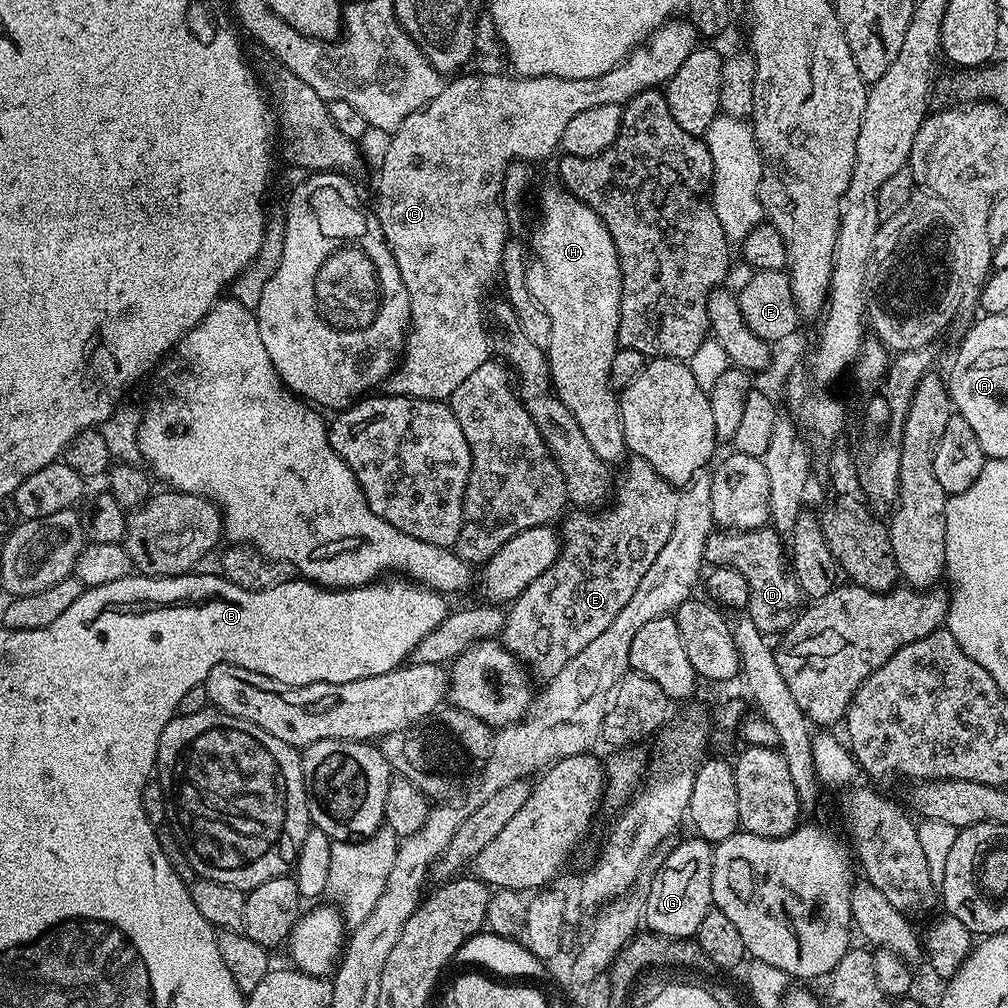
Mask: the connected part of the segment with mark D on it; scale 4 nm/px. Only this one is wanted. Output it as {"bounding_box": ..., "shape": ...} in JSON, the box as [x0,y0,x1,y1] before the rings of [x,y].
{"bounding_box":[704,526,802,634],"shape":[[[771,526],[755,528],[749,532],[735,530],[713,530],[706,538],[704,559],[709,565],[717,568],[733,568],[746,578],[750,586],[750,602],[746,615],[765,634],[783,634],[796,621],[801,611],[802,593],[789,561],[786,559],[786,548],[780,545],[781,533]]]}

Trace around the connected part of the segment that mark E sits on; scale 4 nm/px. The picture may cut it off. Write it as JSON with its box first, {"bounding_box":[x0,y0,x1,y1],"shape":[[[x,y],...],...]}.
{"bounding_box":[503,455,680,681],"shape":[[[629,455],[623,468],[624,473],[615,481],[610,503],[599,513],[600,532],[584,532],[585,513],[580,510],[569,511],[563,517],[564,525],[558,528],[562,543],[554,566],[550,566],[546,574],[538,574],[538,578],[534,578],[534,582],[530,582],[530,586],[526,586],[526,590],[522,590],[522,594],[518,594],[518,598],[507,605],[503,646],[520,659],[520,663],[537,681],[552,680],[554,674],[558,674],[558,670],[570,662],[570,658],[590,646],[590,642],[594,642],[594,638],[598,638],[598,634],[602,634],[602,630],[606,630],[606,626],[618,618],[622,606],[630,602],[634,590],[638,590],[638,582],[642,582],[654,558],[658,558],[658,550],[666,546],[670,530],[674,530],[680,488],[666,482],[666,478],[662,478],[662,474],[658,474],[658,470],[654,470],[654,466],[650,466],[650,462],[641,456]]]}

